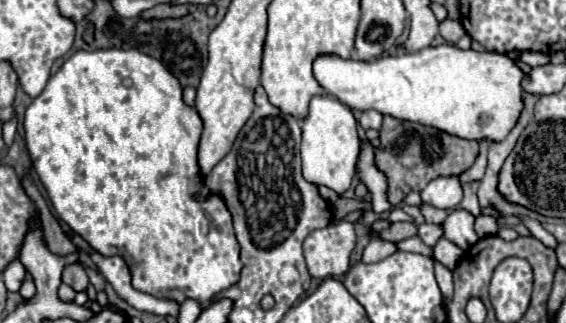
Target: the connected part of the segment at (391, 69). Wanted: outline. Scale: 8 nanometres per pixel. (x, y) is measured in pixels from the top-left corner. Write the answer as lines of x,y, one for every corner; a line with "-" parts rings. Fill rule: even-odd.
428,46
424,50
402,54
402,56
380,56
372,62
340,58
336,54
320,54
312,62
316,82
332,94
338,102
352,110
378,110
380,114
394,116
398,120
410,120
424,126
452,132
470,140
502,140
514,128
522,108
522,78
524,72
514,64
512,58
498,52
474,52
460,50
456,46

